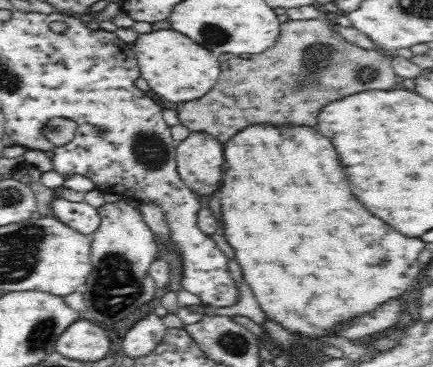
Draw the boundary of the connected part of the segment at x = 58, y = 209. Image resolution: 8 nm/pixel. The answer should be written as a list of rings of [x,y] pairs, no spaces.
[[[57,198],[51,202],[50,208],[53,210],[53,218],[84,235],[90,236],[99,224],[97,209],[85,201],[70,202],[63,198]]]

